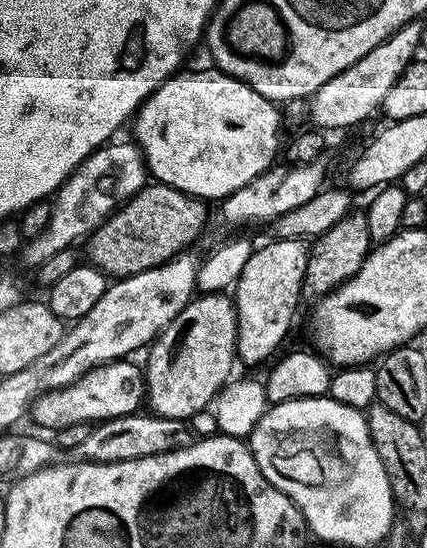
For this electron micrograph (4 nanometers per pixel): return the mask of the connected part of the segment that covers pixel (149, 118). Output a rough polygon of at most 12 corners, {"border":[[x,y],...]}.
{"border":[[226,72],[133,117],[147,171],[204,202],[280,155],[281,112]]}

